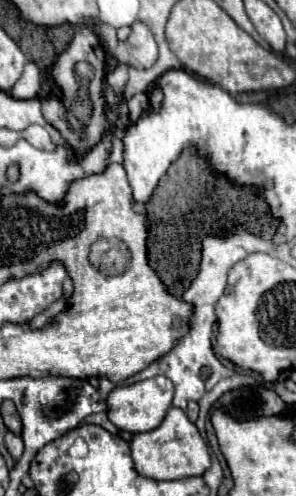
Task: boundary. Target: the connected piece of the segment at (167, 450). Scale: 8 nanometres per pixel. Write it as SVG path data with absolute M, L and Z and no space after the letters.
M170 408L158 428L150 432L134 434L130 442L130 450L136 472L154 480L178 480L188 476L202 476L210 468L206 442L202 440L198 428L188 420L186 412L180 408Z

